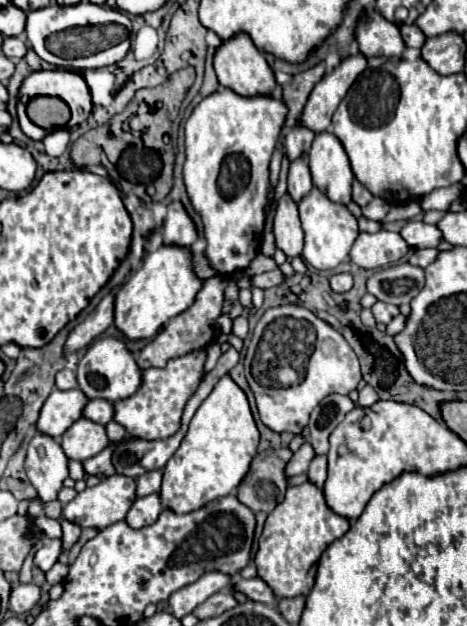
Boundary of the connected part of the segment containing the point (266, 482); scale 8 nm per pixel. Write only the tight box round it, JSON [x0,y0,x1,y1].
[238,447,292,513]

